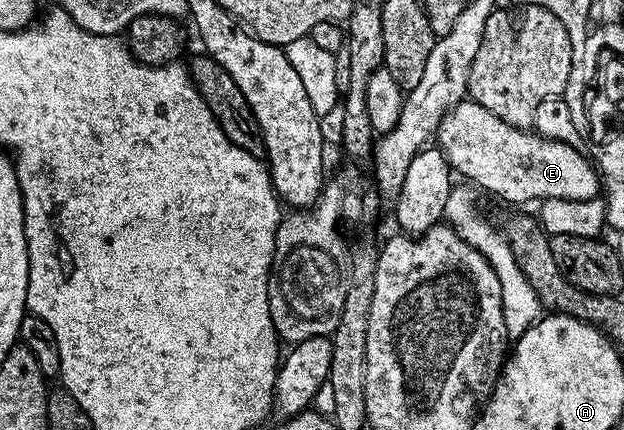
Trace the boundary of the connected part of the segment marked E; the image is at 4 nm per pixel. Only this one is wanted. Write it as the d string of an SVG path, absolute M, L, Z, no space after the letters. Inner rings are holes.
M471 100L462 101L446 112L440 127L436 130L434 142L444 154L451 169L457 175L460 173L464 177L461 179L467 180L481 191L484 189L486 193L501 198L504 202L535 202L536 204L548 198L586 201L595 199L602 190L602 178L597 167L587 157L584 159L575 145L556 142L554 139L544 138L531 129L520 130L517 126L506 124L506 120L494 116L494 112L486 112L482 104Z

